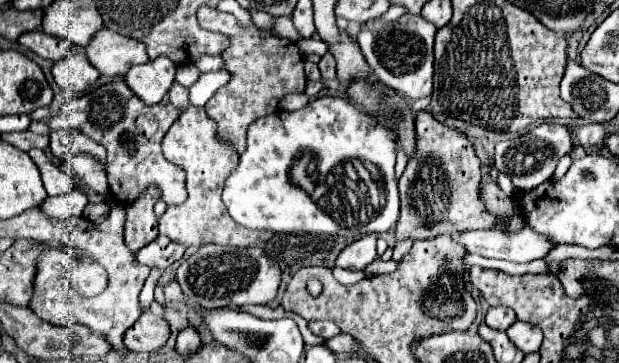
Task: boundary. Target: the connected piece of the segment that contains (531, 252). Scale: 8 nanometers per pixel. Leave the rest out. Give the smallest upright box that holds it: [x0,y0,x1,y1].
[452,226,552,262]

